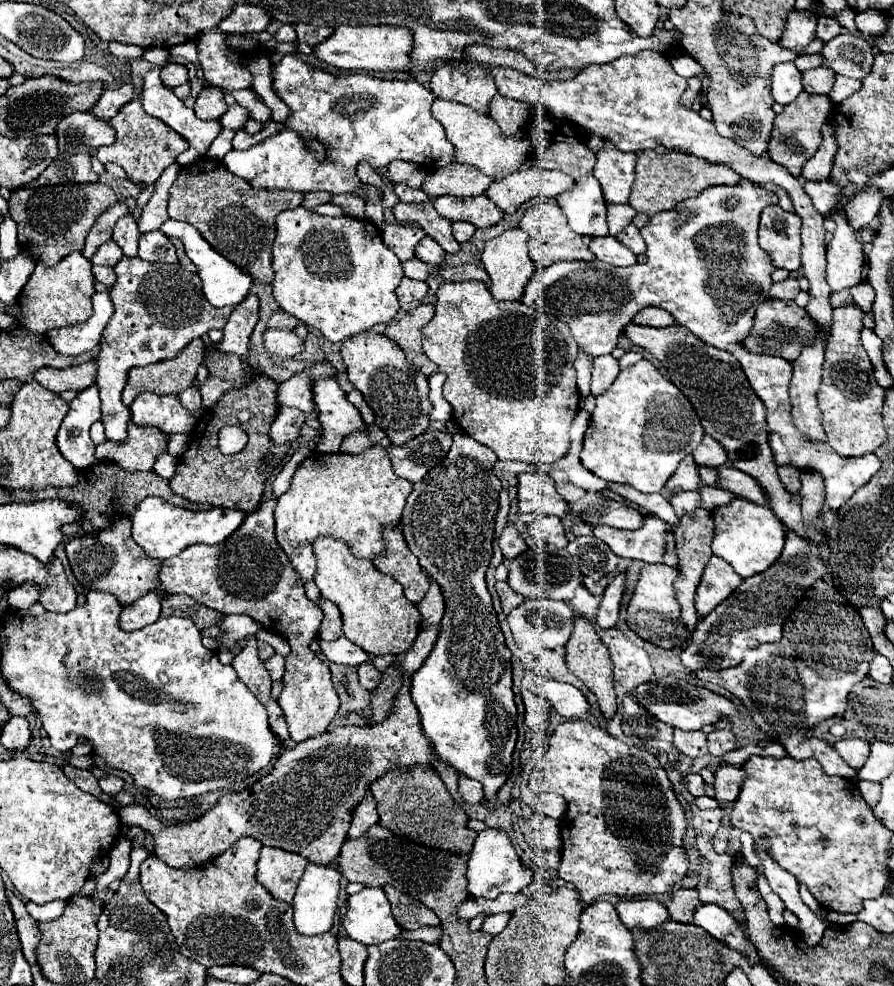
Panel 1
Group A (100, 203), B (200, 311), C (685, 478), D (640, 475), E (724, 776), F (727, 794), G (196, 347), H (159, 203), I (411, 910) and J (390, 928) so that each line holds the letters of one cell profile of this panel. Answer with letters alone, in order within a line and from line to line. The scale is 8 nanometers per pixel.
A
B
C
D
E F
G
H
I
J

